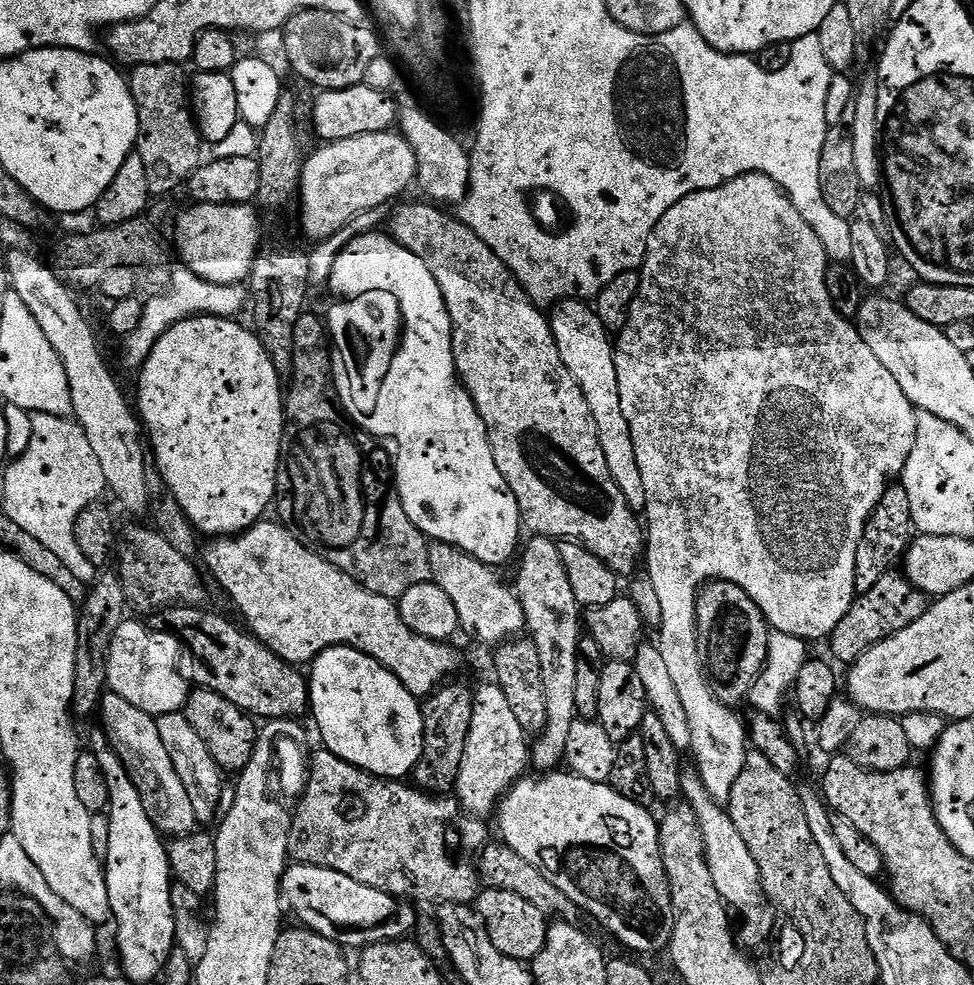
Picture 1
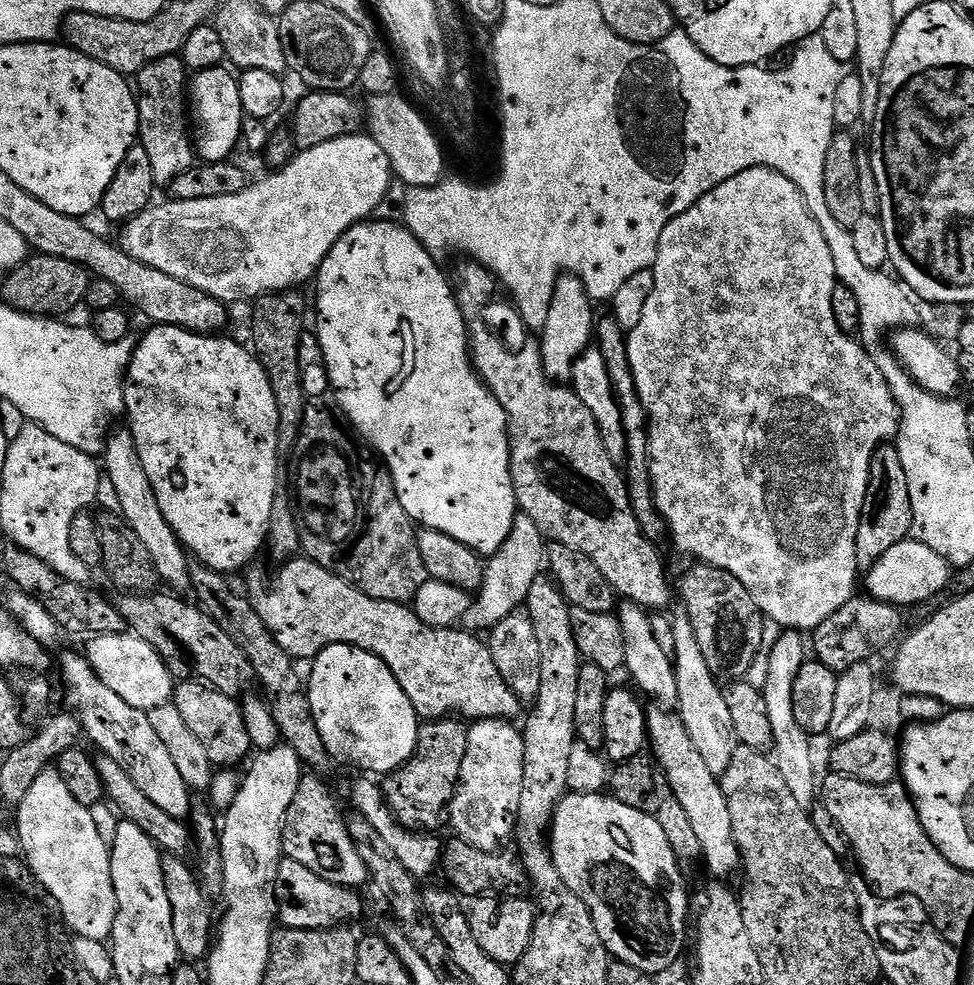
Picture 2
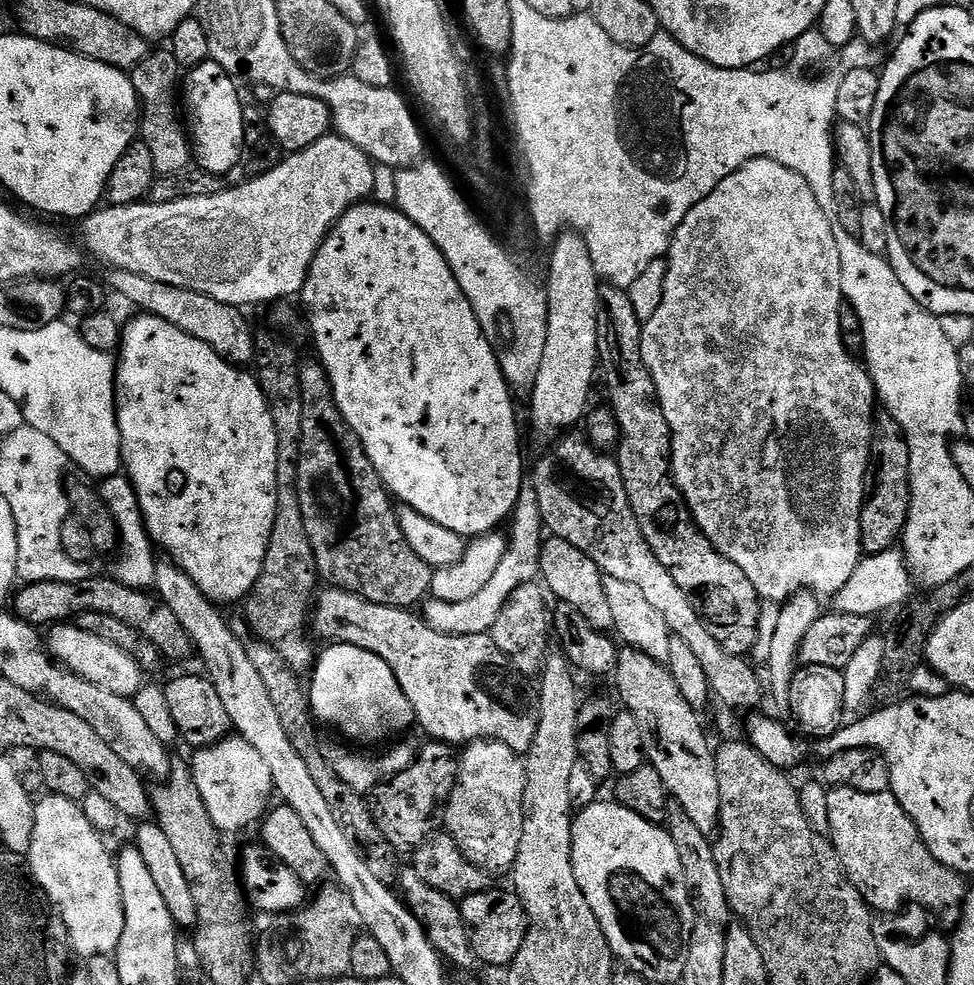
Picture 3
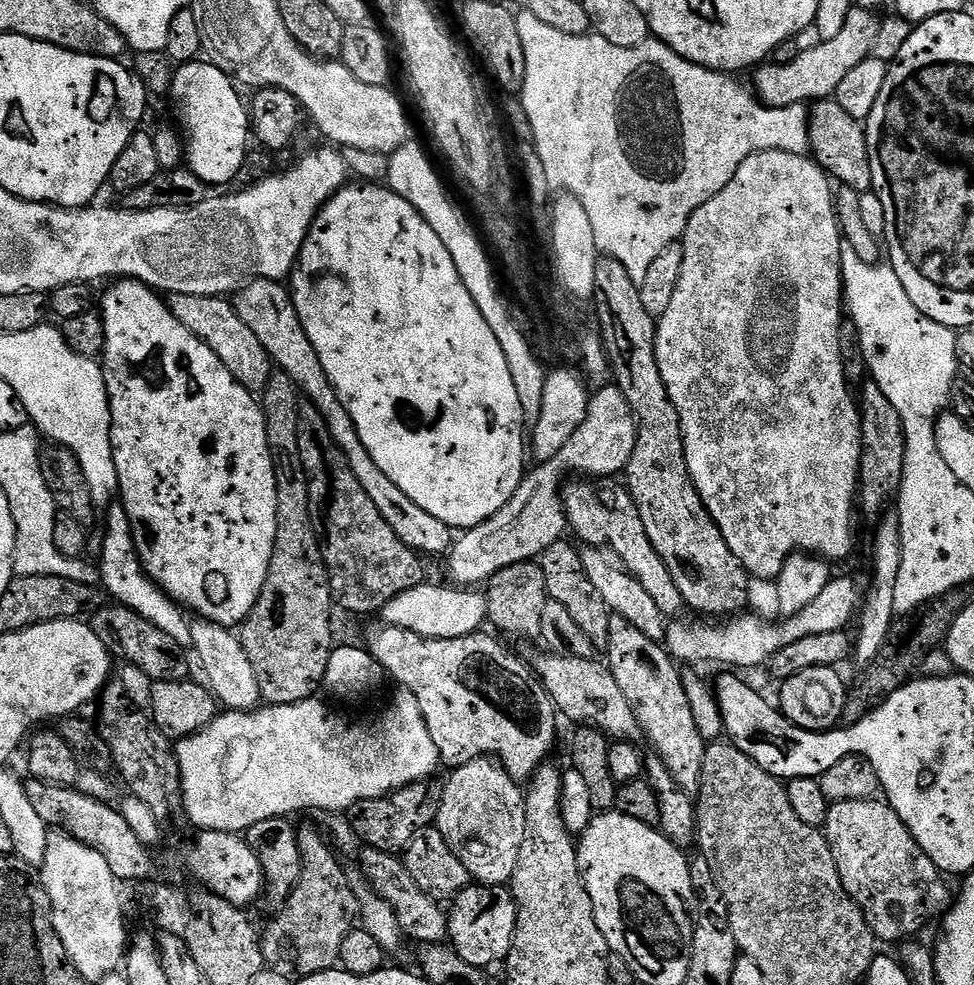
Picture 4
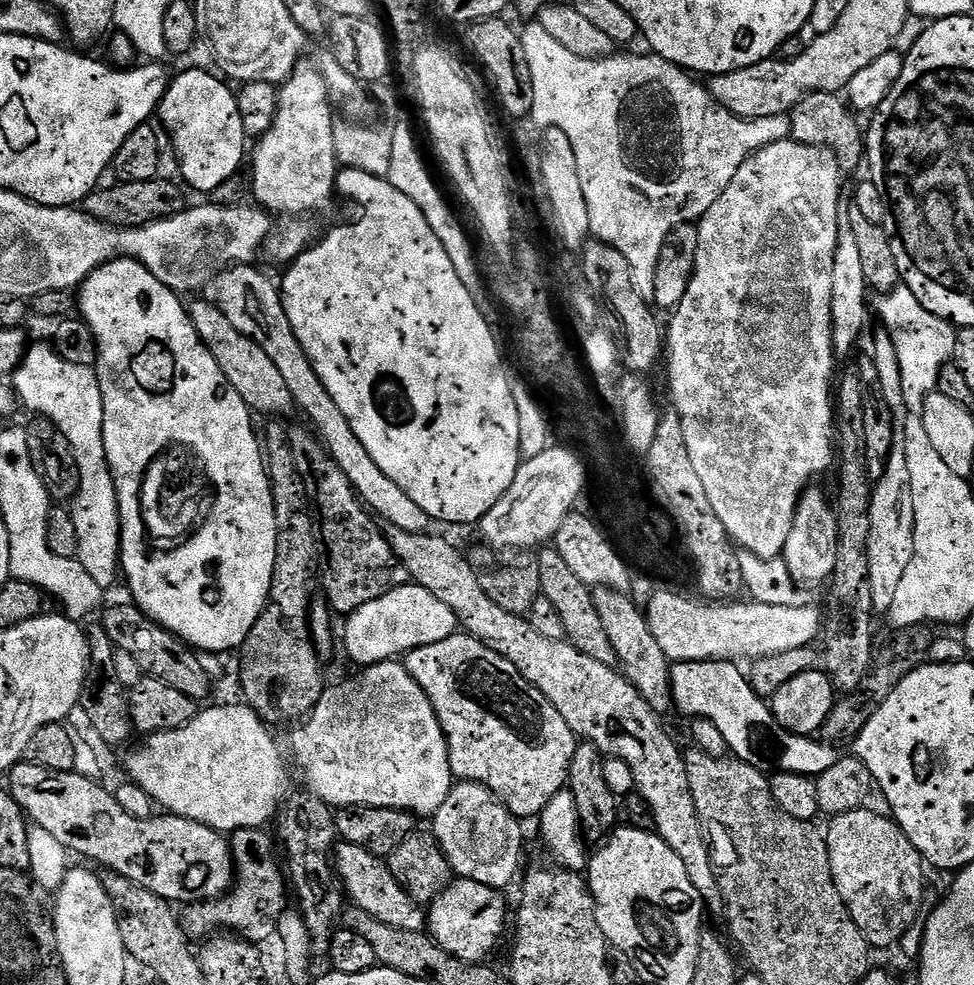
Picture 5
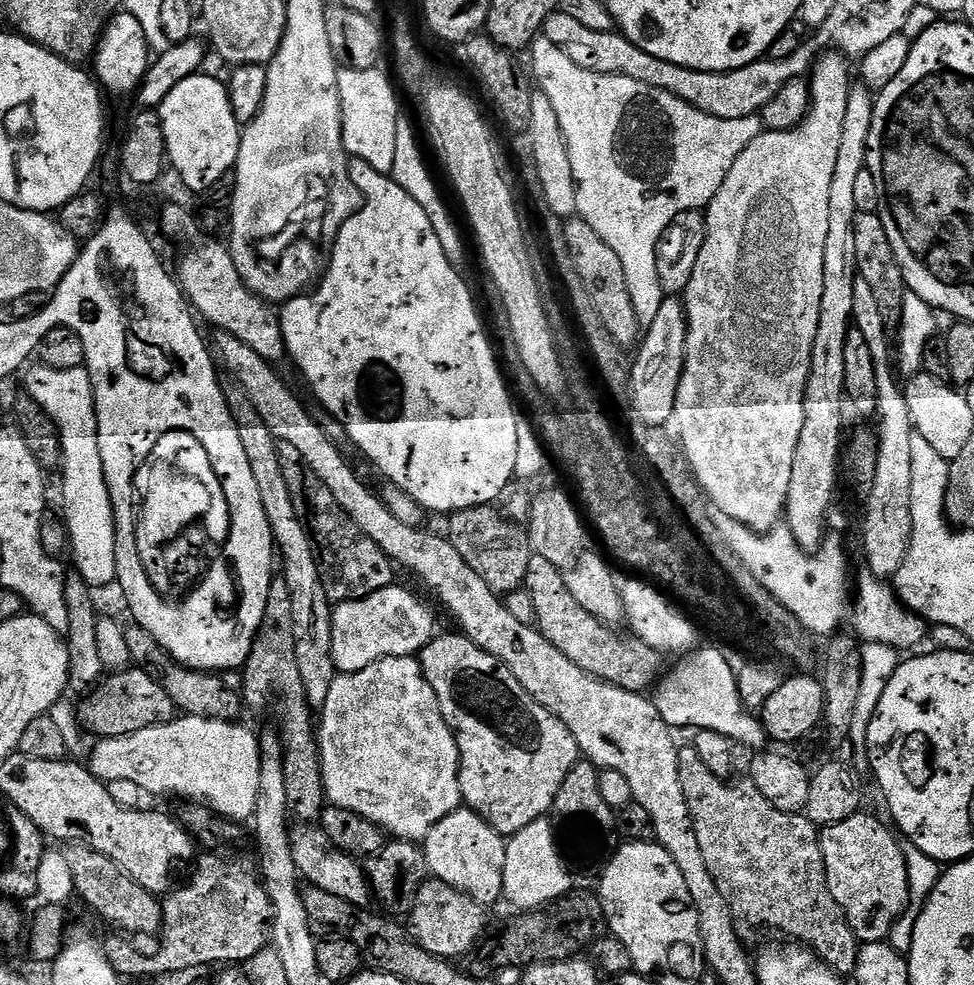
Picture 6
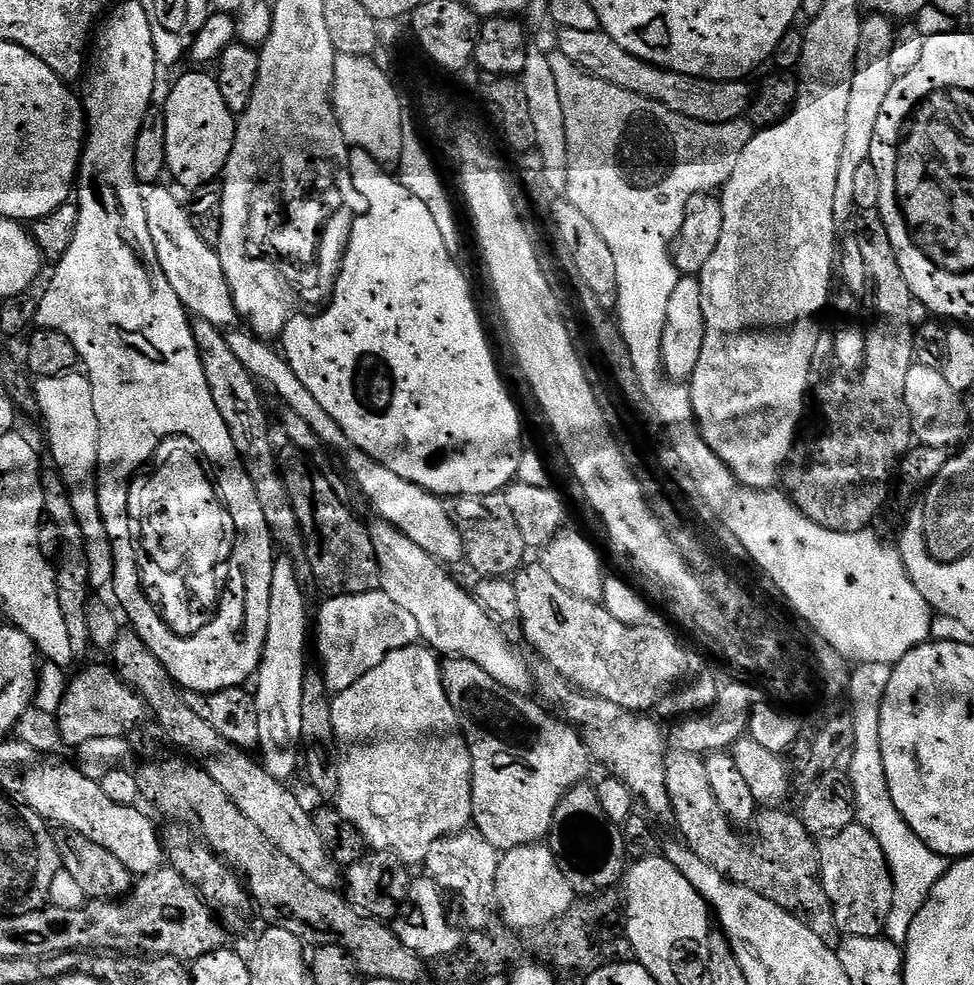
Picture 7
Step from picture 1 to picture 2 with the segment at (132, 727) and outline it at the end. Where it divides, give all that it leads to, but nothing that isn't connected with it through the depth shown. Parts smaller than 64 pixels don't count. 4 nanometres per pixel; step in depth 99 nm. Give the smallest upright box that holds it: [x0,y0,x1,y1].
[60,652,194,820]

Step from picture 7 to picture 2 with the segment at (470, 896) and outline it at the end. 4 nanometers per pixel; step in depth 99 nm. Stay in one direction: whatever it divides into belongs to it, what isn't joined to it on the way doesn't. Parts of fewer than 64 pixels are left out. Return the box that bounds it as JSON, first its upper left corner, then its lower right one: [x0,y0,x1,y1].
[447,720,526,852]

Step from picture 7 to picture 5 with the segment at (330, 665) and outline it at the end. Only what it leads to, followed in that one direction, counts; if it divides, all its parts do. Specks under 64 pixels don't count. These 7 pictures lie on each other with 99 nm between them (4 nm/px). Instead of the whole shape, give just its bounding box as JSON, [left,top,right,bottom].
[344,582,458,666]

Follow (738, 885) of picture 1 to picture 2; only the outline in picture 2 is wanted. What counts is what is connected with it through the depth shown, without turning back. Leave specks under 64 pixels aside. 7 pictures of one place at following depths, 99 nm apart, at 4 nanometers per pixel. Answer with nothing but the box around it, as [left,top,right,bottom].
[647,706,742,878]

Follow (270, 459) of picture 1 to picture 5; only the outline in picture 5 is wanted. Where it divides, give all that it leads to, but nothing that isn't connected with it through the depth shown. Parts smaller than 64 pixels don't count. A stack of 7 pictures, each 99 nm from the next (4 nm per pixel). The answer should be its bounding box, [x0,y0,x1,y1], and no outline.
[78,258,278,654]

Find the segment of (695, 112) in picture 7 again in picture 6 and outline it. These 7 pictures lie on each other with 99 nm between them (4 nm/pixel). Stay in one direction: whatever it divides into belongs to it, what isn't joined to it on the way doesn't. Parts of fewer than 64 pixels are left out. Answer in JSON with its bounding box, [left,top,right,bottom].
[542,10,818,120]

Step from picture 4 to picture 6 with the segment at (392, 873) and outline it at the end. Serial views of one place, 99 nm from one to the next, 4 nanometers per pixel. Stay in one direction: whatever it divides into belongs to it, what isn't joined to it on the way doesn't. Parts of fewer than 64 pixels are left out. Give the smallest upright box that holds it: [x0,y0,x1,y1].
[290,822,373,908]

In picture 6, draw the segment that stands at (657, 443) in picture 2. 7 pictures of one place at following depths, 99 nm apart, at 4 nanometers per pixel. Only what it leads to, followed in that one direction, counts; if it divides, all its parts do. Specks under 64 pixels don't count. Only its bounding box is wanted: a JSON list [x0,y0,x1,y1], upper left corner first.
[674,54,854,534]

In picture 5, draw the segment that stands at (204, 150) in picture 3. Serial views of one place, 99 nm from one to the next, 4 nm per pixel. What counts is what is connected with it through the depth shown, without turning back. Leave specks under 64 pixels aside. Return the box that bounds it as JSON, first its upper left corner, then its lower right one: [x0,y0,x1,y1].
[158,68,246,194]

